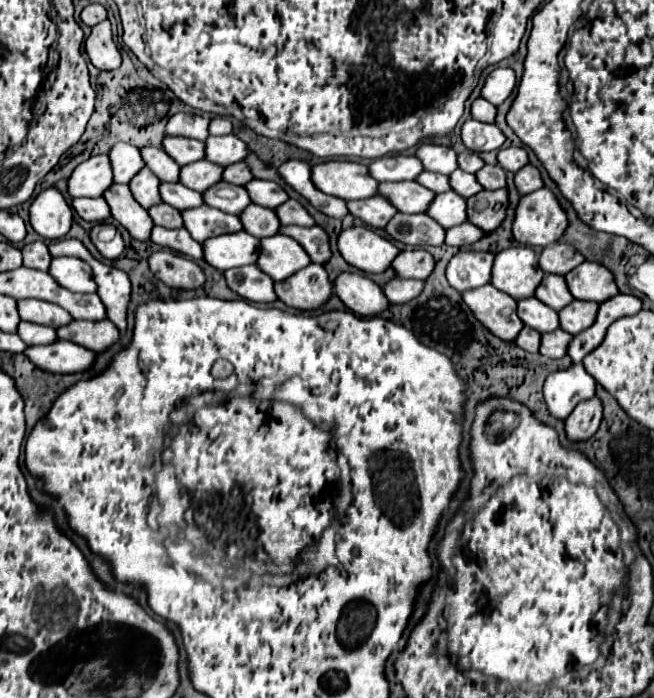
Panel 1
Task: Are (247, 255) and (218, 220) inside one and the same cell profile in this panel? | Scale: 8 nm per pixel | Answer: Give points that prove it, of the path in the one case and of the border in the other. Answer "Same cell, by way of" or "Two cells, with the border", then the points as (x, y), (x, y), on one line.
Two cells, with the border (203, 244), (207, 240), (211, 240), (212, 237), (224, 236), (225, 234), (237, 233), (244, 230)

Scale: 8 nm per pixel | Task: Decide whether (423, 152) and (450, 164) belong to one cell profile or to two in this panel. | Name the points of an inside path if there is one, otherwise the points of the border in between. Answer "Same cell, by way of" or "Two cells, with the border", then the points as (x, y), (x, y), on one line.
Same cell, by way of (442, 160)

